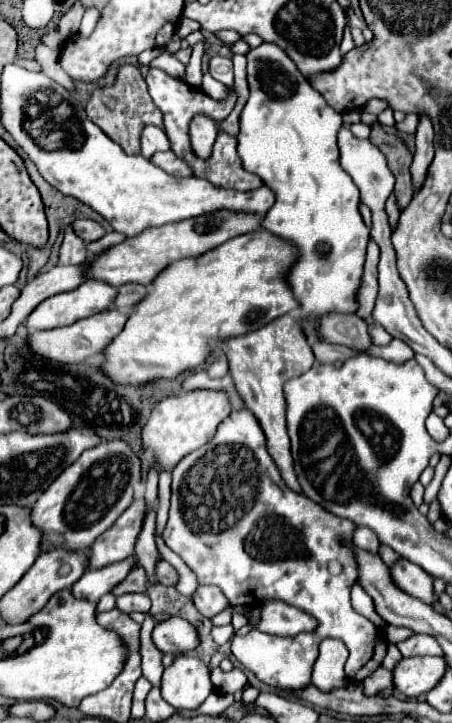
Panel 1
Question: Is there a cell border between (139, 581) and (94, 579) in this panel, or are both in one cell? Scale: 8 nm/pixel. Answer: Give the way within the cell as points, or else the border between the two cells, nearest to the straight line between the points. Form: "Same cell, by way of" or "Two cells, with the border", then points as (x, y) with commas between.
Two cells, with the border (112, 593), (113, 588), (125, 580), (133, 568), (139, 566)

